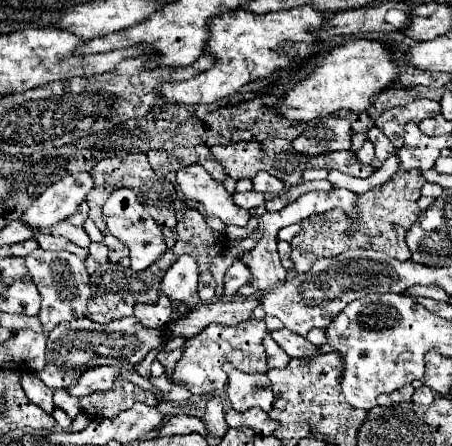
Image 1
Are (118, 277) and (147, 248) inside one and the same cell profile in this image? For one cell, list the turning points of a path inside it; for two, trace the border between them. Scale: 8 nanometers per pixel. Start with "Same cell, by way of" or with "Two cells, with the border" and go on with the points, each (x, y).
Two cells, with the border (130, 268), (133, 269), (133, 271), (144, 271), (145, 269), (148, 269), (152, 264), (155, 264), (164, 254), (168, 252)

